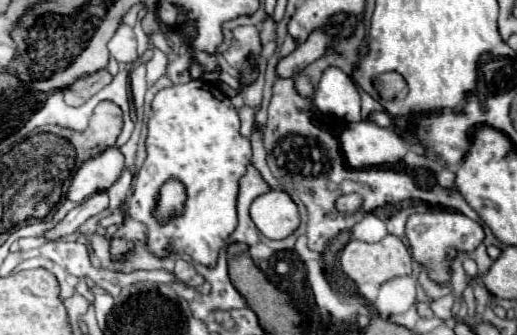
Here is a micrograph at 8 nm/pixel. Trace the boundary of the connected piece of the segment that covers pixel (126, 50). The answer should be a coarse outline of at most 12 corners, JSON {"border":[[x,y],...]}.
{"border":[[121,24],[109,40],[117,62],[137,60],[137,42],[131,26]]}

